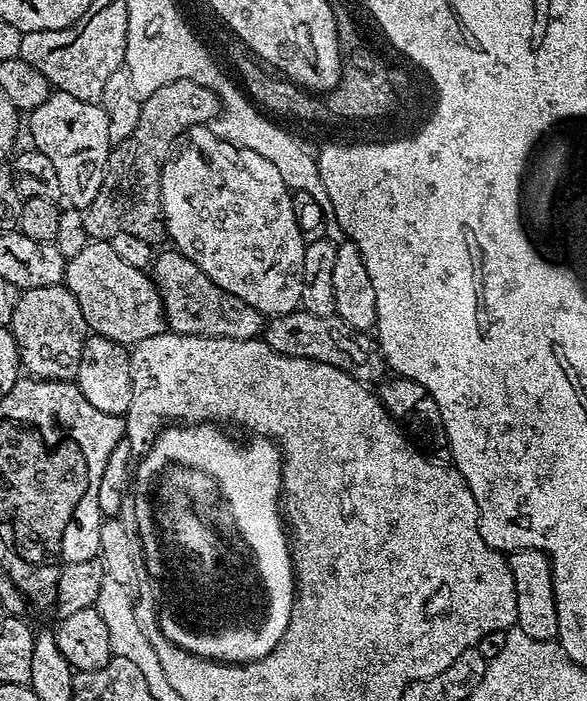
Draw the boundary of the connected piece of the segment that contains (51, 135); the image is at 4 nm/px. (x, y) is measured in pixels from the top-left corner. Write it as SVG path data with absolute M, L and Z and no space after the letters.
M53 91L26 120L26 132L32 135L31 147L46 154L58 174L60 196L68 199L73 208L86 209L98 190L102 190L102 178L108 169L108 155L113 150L110 142L110 118L99 104L82 102L74 94Z

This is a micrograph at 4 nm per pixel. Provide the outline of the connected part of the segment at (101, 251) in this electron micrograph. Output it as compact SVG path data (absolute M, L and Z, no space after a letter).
M107 240L91 241L79 254L74 254L72 260L67 261L63 285L70 290L70 294L74 294L74 298L78 298L78 306L82 306L82 314L86 318L89 329L91 329L95 335L105 336L106 338L110 338L114 342L118 342L125 346L135 346L138 342L142 342L142 338L154 338L154 334L165 331L166 321L164 318L164 303L162 302L160 292L157 290L155 282L152 281L151 275L143 268L135 268L134 266L128 265L125 260L114 251L114 246L111 242Z

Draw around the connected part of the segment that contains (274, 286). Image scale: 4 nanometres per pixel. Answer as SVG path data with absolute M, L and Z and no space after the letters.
M201 126L191 128L180 137L173 153L164 163L162 170L162 194L160 195L160 210L164 213L164 231L167 239L172 239L171 247L175 251L182 253L194 266L206 274L206 278L213 280L218 287L234 294L234 298L242 298L254 310L258 310L260 315L265 318L283 318L286 314L297 311L300 308L300 299L302 298L302 262L304 261L304 245L306 243L304 235L300 233L300 227L294 214L294 202L292 201L292 192L282 182L282 174L278 174L278 169L274 162L266 162L262 154L254 154L254 150L246 150L226 142L213 134L211 127Z

